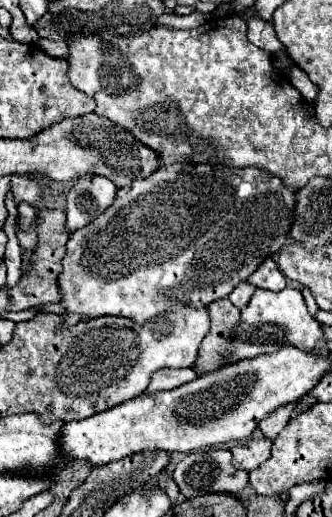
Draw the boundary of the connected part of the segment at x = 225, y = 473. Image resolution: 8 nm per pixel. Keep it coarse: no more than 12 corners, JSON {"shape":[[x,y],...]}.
{"shape":[[230,450],[186,454],[174,482],[186,498],[238,496],[248,472]]}

